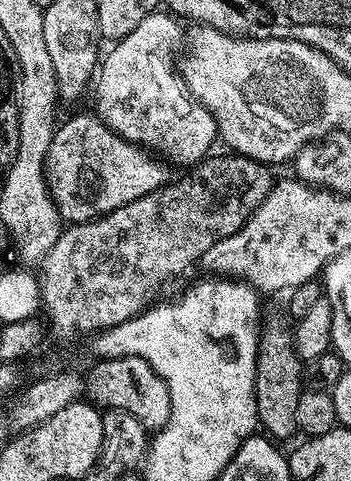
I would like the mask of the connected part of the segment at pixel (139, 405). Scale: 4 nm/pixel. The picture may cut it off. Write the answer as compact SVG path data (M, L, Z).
M112 358L101 361L92 374L88 390L94 393L93 401L99 407L132 412L148 432L163 430L170 422L170 393L166 379L142 358Z

